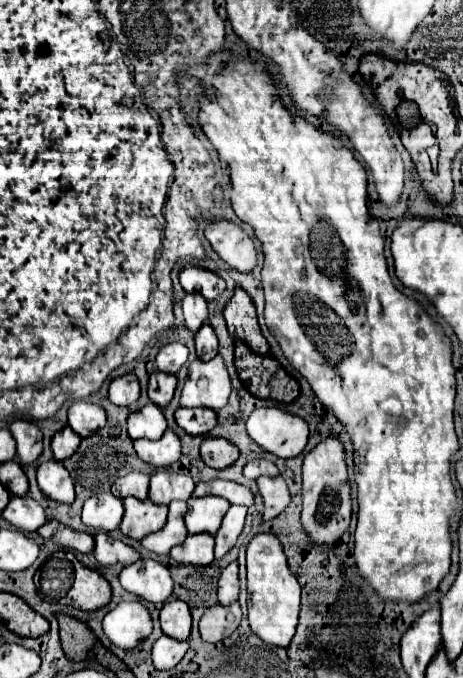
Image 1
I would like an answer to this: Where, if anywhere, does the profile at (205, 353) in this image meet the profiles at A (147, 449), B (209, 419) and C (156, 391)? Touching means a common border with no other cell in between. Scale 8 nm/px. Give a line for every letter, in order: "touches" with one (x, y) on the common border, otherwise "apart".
A: apart
B: apart
C: apart

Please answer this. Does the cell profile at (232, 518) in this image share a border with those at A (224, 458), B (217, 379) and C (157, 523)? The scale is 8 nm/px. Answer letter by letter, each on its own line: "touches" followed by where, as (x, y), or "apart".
A: apart
B: apart
C: apart

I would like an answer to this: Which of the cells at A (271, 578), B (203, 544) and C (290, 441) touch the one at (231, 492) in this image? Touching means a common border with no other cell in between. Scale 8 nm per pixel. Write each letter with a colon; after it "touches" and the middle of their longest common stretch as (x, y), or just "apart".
A: apart
B: apart
C: apart

